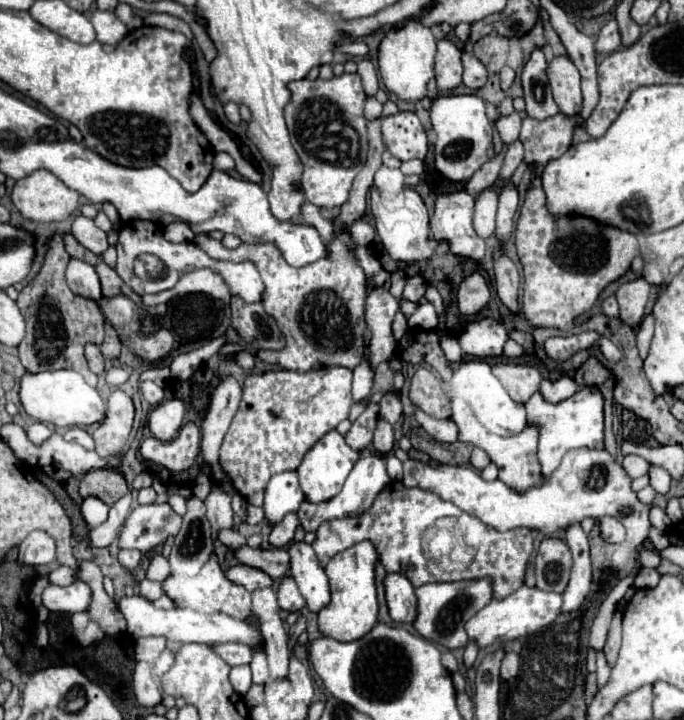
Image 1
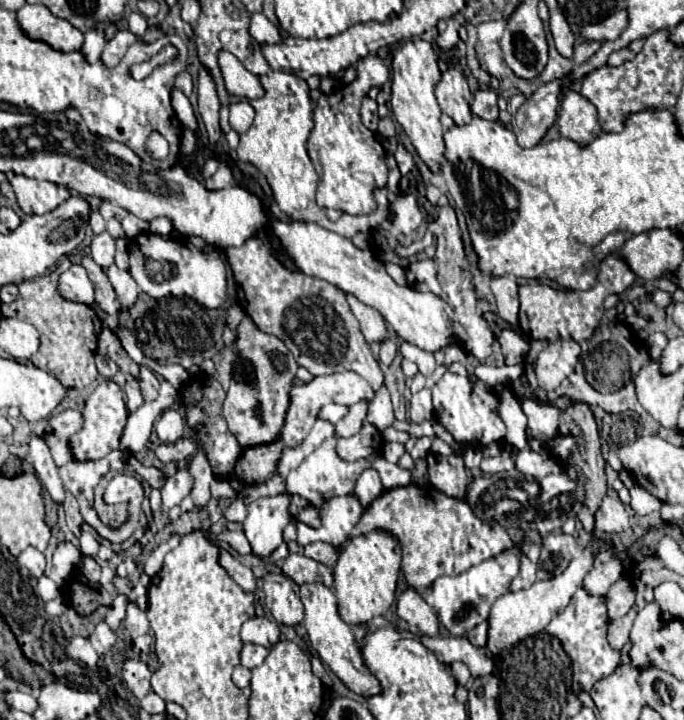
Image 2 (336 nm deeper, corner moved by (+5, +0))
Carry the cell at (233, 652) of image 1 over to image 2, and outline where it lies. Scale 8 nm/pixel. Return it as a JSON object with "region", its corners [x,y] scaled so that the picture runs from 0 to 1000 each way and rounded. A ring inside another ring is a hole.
{"region":[[[358,894],[355,903],[352,903],[352,922],[364,931],[382,925],[382,919],[387,919],[393,903],[385,900],[385,897],[376,897],[376,894]]]}

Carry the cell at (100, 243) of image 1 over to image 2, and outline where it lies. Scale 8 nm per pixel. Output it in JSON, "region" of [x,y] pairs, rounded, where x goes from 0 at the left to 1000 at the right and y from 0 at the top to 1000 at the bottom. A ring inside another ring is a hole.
{"region":[[[156,322],[142,325],[136,331],[136,336],[133,336],[133,358],[151,375],[156,375],[165,367],[165,358],[168,358],[168,333]]]}

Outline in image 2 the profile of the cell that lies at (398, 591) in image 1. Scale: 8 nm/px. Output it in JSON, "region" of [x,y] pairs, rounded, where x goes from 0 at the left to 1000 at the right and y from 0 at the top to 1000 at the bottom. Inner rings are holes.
{"region":[[[592,819],[580,836],[580,853],[601,869],[607,869],[615,881],[639,883],[642,881],[642,858],[636,847],[607,822]]]}

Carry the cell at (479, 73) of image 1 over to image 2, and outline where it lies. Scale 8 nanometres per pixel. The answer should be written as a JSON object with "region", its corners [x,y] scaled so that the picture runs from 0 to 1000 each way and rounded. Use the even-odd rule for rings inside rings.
{"region":[[[697,125],[694,136],[689,142],[689,153],[694,161],[706,167],[727,167],[727,131],[721,125]]]}

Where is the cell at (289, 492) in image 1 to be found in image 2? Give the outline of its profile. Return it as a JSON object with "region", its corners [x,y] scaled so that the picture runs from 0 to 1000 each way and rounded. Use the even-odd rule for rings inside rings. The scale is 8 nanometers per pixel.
{"region":[[[420,686],[367,697],[364,714],[355,725],[355,739],[370,761],[370,769],[379,775],[396,772],[396,767],[414,753],[414,733],[425,722]]]}

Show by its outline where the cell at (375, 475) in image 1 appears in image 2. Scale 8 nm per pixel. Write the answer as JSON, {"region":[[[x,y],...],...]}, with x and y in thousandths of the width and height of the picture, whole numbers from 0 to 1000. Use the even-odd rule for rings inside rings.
{"region":[[[493,689],[475,697],[469,706],[469,722],[472,731],[466,736],[452,733],[449,728],[434,728],[434,756],[449,758],[455,753],[478,753],[490,761],[496,761],[525,725],[531,706],[522,694],[522,689]]]}

